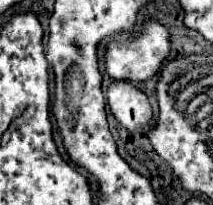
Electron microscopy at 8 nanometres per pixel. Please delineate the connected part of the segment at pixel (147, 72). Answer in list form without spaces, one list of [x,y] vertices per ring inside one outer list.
[[[147,21],[143,27],[143,33],[133,41],[111,41],[107,43],[107,55],[105,55],[105,67],[111,79],[115,81],[131,81],[131,83],[145,83],[153,79],[167,57],[171,55],[171,33],[167,27],[163,27],[159,21]]]

